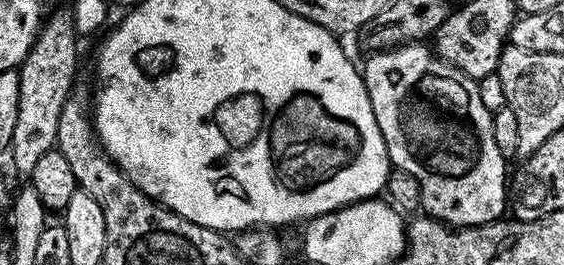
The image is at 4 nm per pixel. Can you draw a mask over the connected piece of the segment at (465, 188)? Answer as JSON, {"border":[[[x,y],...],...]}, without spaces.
{"border":[[[407,42],[371,53],[369,57],[360,73],[366,81],[368,100],[372,104],[376,124],[380,124],[380,136],[384,136],[391,167],[408,172],[420,180],[421,209],[429,217],[451,228],[483,226],[499,221],[505,215],[502,213],[508,210],[508,159],[496,144],[494,116],[488,108],[484,108],[478,82],[469,78],[460,68],[438,57],[429,45],[422,42]]]}

